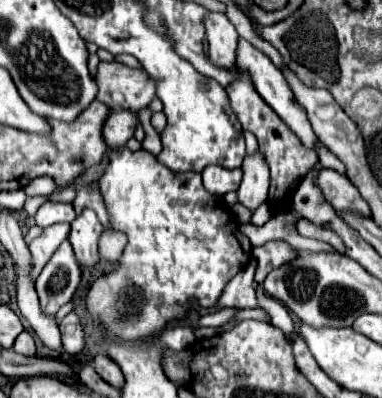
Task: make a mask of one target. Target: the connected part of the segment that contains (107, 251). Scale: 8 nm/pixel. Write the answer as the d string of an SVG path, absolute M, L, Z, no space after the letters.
M103 232L99 238L99 256L109 260L109 262L117 262L117 258L121 258L121 252L125 248L125 236L121 236L121 232Z

